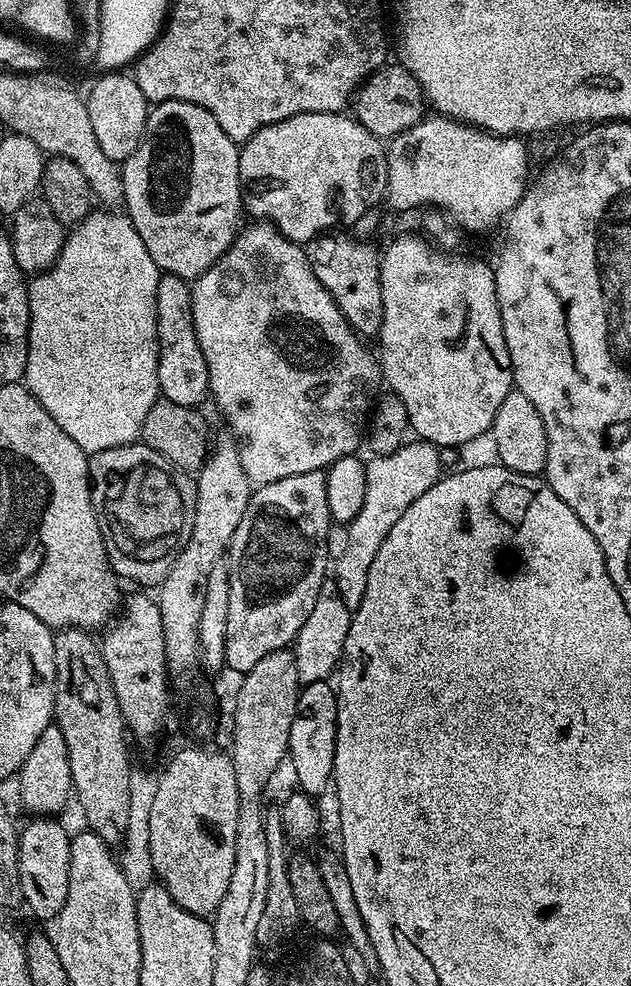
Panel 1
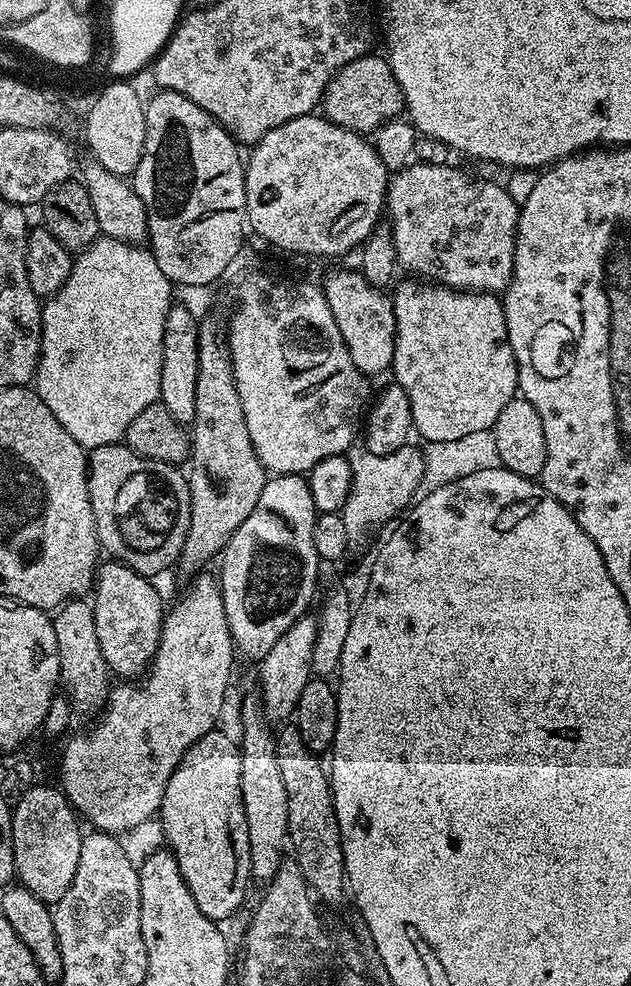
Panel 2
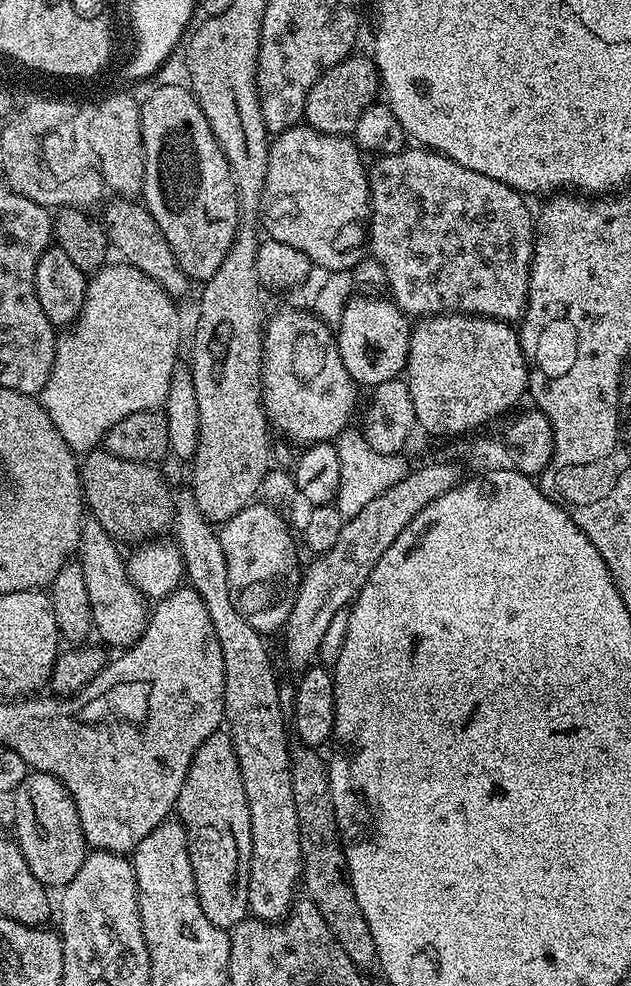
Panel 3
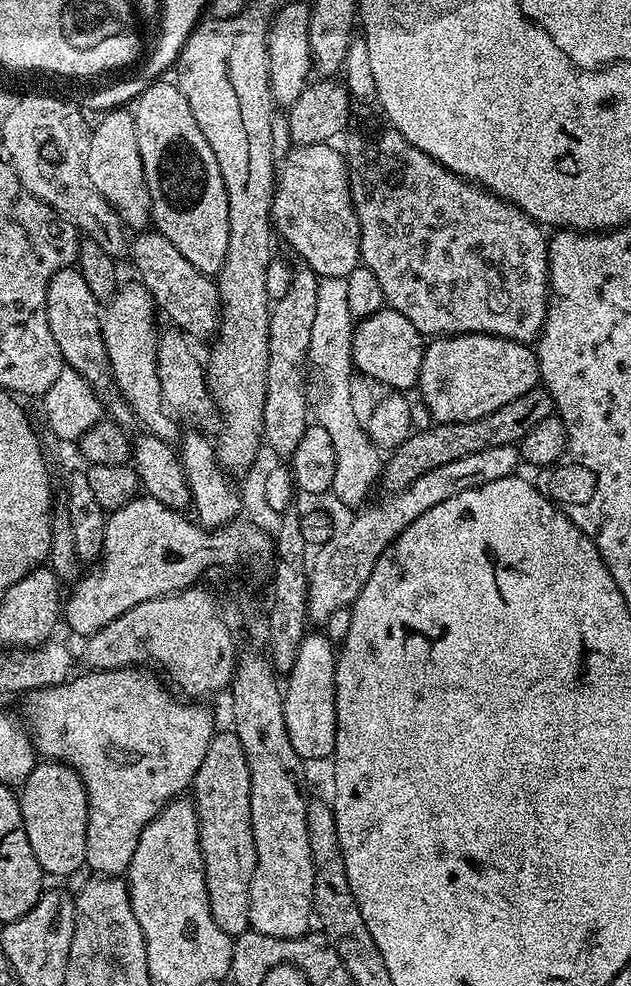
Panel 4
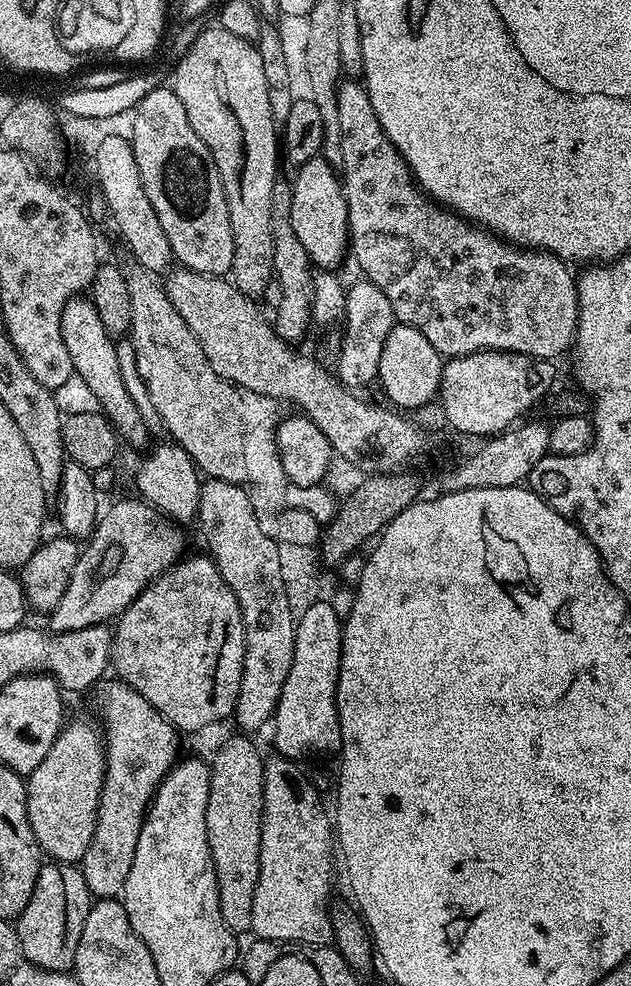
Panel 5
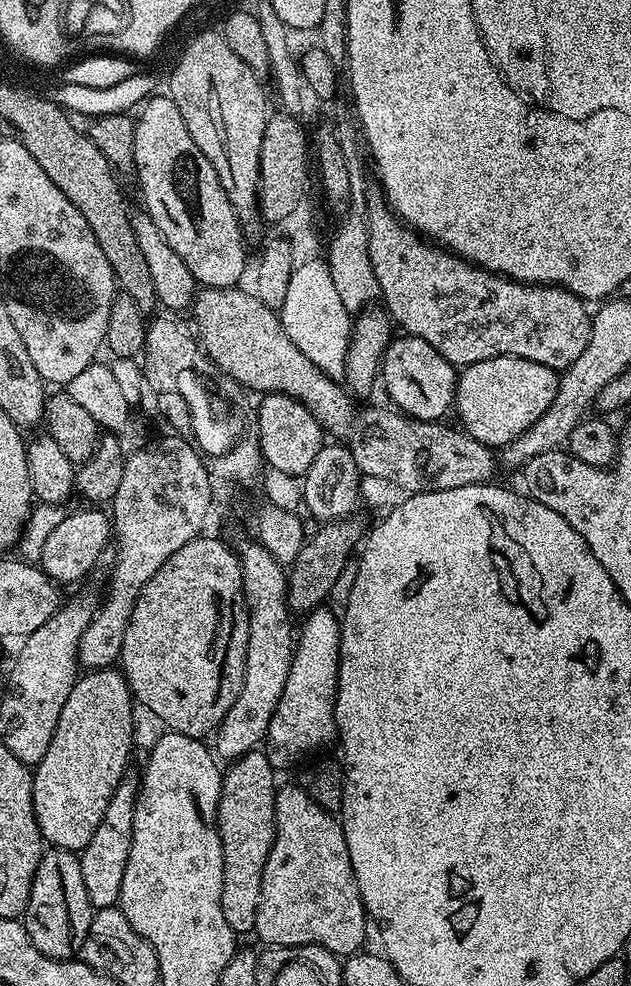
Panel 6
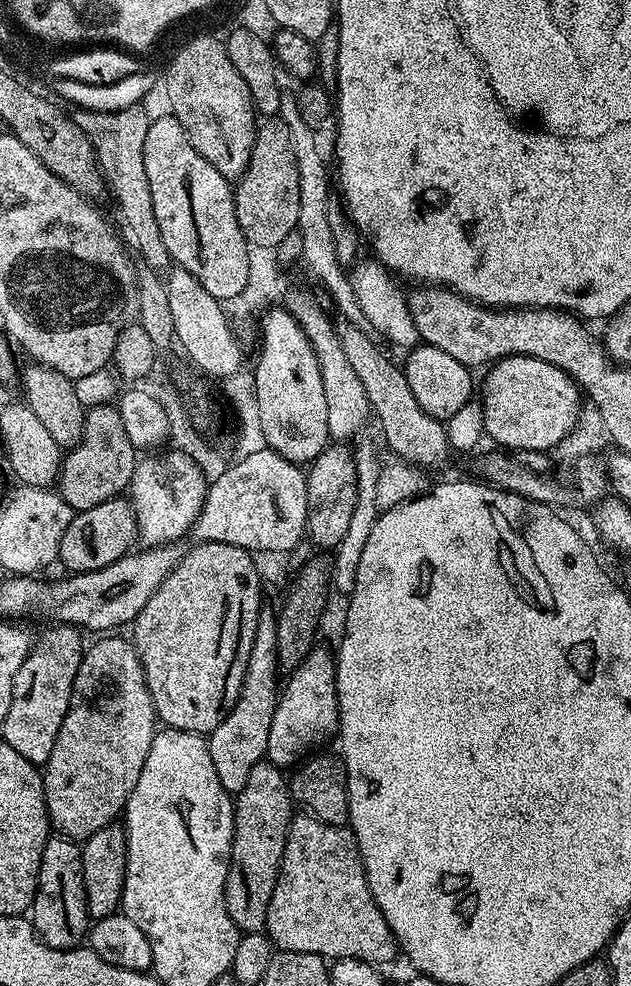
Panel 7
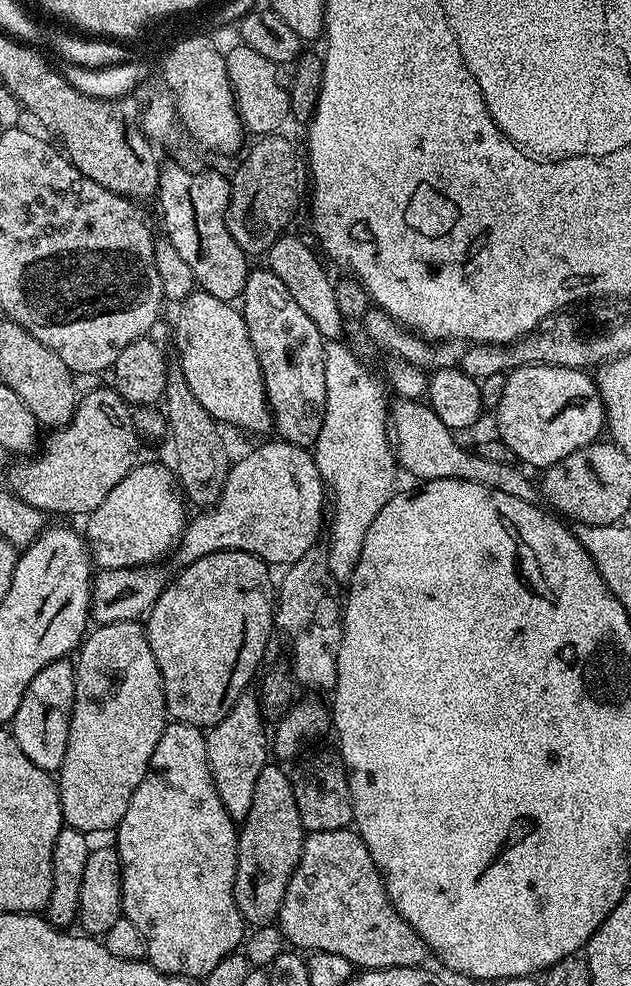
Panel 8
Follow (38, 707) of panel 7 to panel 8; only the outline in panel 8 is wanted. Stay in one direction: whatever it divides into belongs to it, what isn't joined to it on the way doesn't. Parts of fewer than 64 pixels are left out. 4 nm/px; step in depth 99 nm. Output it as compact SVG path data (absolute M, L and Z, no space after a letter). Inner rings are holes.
M65 658L50 662L34 674L14 718L10 721L12 737L16 739L18 746L22 746L22 754L26 754L26 758L30 758L30 762L34 762L34 766L38 766L44 772L59 773L66 756L66 742L68 741L70 718L72 717L72 699L75 693L76 669L73 661Z

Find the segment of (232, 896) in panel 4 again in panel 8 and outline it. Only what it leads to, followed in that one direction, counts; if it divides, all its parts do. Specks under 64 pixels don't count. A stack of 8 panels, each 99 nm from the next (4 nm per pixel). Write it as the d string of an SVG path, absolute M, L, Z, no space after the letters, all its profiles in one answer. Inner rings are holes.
M276 762L265 764L262 774L258 774L258 782L254 785L254 798L250 802L250 812L238 828L236 842L236 873L234 874L234 902L245 925L259 926L271 924L279 917L282 898L286 894L286 886L294 874L300 861L306 831L302 818L299 817L298 805L294 800L291 775L283 772Z

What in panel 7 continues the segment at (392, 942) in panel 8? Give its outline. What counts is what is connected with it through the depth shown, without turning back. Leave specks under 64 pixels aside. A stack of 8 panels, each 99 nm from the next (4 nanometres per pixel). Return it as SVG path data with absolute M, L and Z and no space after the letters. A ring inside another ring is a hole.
M296 814L293 815L288 833L286 834L286 846L284 853L280 859L280 869L276 875L274 882L274 894L270 898L270 906L266 914L266 922L264 923L265 929L269 938L272 939L273 945L282 952L305 952L306 954L318 954L329 961L345 960L346 958L354 958L361 960L367 964L375 964L377 966L385 966L391 962L395 956L398 956L398 945L396 942L396 935L390 930L390 926L386 922L386 918L382 914L382 910L378 910L378 902L374 902L374 898L370 894L370 886L366 882L366 874L362 866L362 858L360 851L356 845L356 839L351 834L347 827L336 827L327 824L326 821L320 821L316 816L309 814Z

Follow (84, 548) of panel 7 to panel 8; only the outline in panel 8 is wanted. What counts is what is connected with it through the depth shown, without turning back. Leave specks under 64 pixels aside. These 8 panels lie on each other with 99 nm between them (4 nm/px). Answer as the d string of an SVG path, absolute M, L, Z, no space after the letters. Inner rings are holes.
M137 463L106 494L106 502L87 517L86 543L97 569L152 566L180 543L186 531L185 497L173 469L164 464Z

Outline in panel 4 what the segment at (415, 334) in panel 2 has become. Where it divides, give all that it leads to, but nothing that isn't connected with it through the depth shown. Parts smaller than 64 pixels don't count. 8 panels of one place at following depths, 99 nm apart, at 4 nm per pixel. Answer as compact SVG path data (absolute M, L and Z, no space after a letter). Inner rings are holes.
M471 332L457 336L437 336L427 341L418 392L424 395L424 404L432 415L431 419L445 424L482 418L482 414L494 414L498 406L506 406L506 402L522 398L522 394L526 394L539 384L540 367L536 361L535 351L528 344L520 344L517 340L501 336Z

